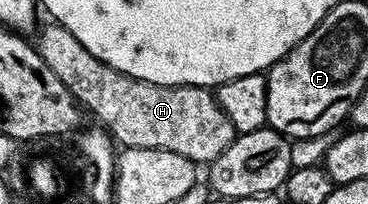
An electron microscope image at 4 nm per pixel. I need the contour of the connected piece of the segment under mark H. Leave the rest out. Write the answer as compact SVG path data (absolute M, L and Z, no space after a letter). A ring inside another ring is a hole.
M49 22L36 33L35 47L38 54L55 70L55 78L71 90L78 104L86 113L94 116L122 149L172 150L191 158L198 166L208 166L219 154L231 146L238 136L231 118L223 114L216 95L208 88L195 86L163 86L155 82L143 82L123 74L107 62L99 62L87 46L83 46L62 24Z

